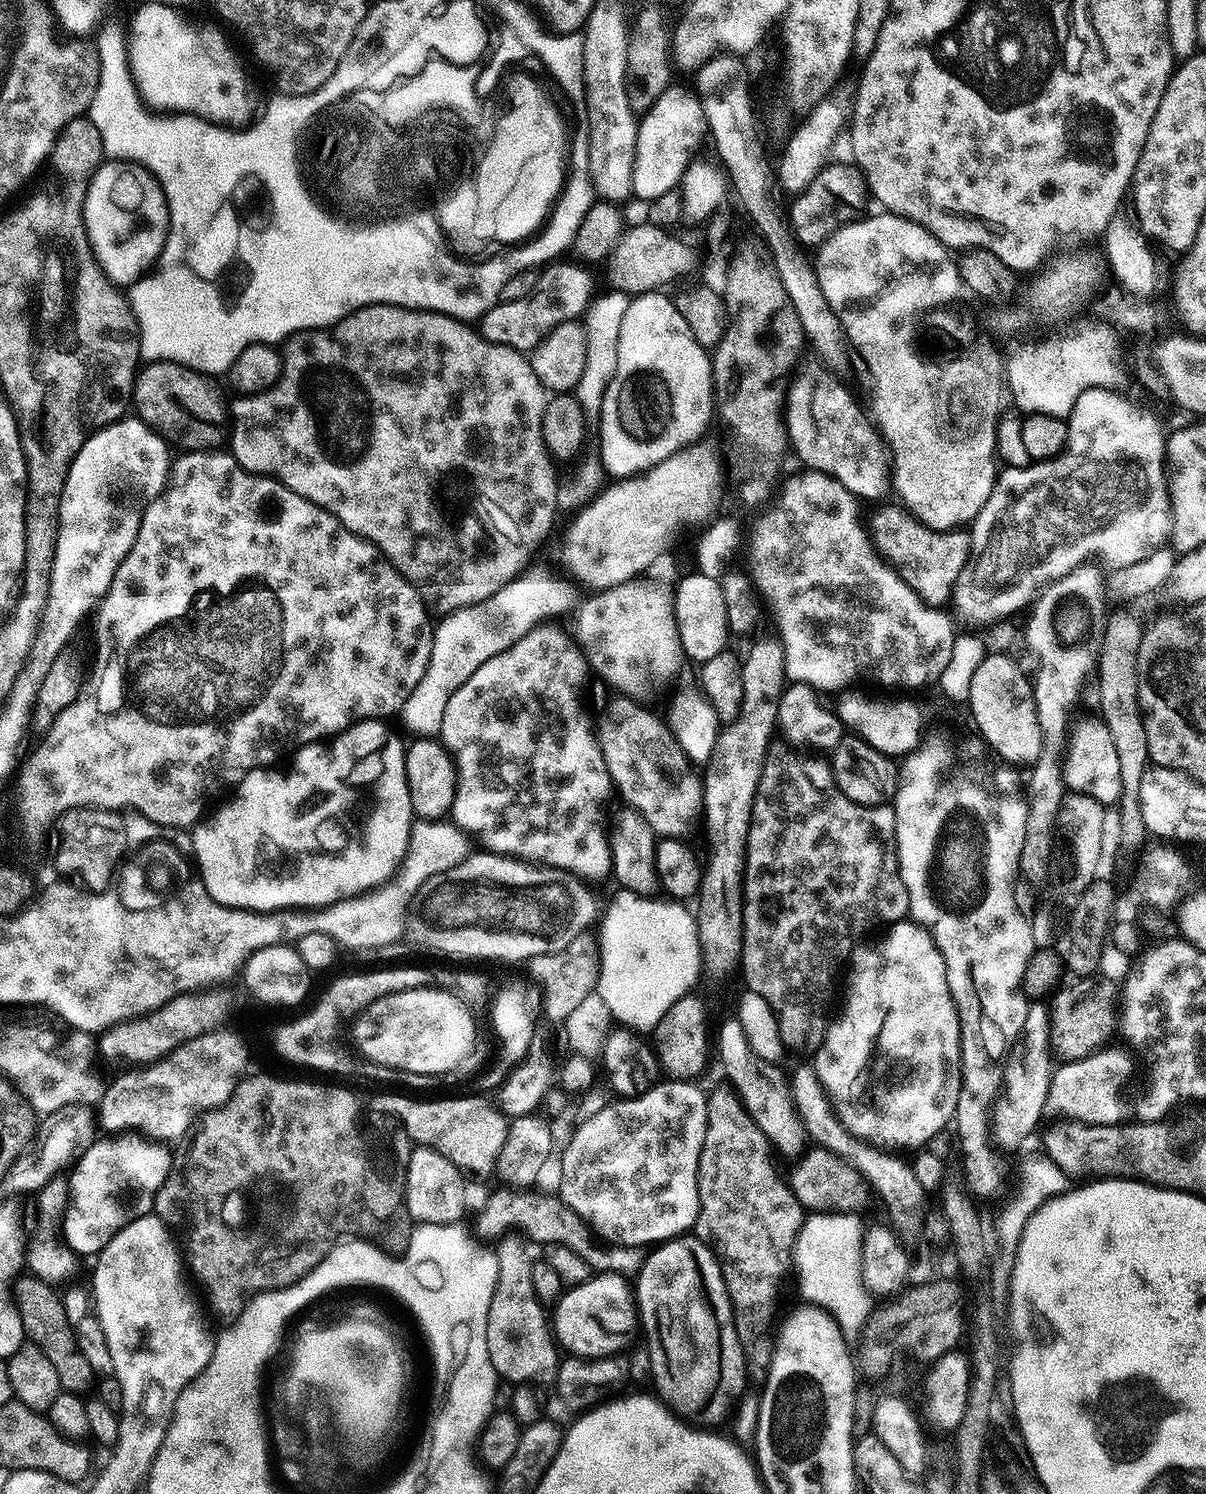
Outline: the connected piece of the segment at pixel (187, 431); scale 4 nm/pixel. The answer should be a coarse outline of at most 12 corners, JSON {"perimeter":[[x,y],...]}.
{"perimeter":[[169,360],[138,371],[137,417],[188,450],[228,422],[213,377]]}

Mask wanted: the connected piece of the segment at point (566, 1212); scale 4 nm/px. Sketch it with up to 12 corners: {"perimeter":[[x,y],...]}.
{"perimeter":[[500,1186],[476,1220],[481,1237],[525,1232],[572,1248],[597,1239],[559,1195]]}

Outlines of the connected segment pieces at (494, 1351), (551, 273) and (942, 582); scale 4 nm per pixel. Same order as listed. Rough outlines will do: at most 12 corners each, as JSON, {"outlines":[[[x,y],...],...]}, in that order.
{"outlines":[[[523,1239],[495,1251],[497,1377],[519,1386],[560,1352]],[[553,261],[530,296],[478,322],[484,340],[529,353],[587,311],[585,265]],[[903,507],[870,516],[876,551],[928,604],[944,606],[968,562],[964,530]]]}

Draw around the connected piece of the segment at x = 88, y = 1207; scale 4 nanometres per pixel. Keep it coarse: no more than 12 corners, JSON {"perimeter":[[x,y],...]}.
{"perimeter":[[92,1142],[68,1176],[62,1239],[95,1257],[153,1211],[173,1153]]}

